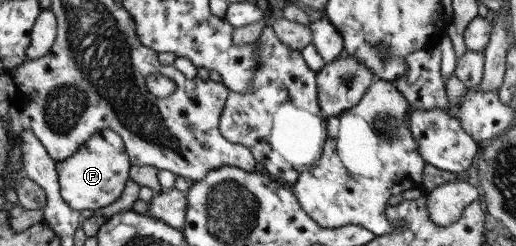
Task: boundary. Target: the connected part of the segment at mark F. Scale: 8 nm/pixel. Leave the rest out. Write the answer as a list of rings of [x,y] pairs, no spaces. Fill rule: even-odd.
[[[110,129],[97,130],[92,138],[77,148],[75,154],[56,161],[60,197],[68,207],[77,211],[104,208],[120,197],[129,178],[130,166],[124,143],[118,134]]]

